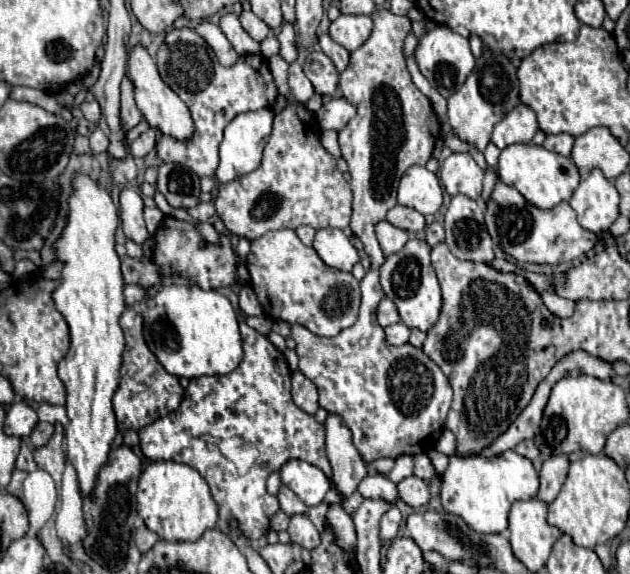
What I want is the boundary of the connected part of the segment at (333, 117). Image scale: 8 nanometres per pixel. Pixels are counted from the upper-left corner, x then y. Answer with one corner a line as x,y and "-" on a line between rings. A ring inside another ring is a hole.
337,97
337,99
331,99
329,103
323,103
323,107
315,113
317,117
317,123
319,123
319,129
343,129
349,119
353,119
357,113
355,105
351,101
347,101
345,97

